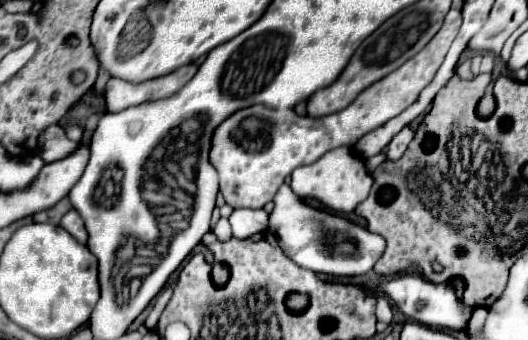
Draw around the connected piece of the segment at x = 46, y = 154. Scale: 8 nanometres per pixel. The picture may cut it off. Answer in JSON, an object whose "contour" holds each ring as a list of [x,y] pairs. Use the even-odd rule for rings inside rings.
{"contour":[[[56,124],[56,126],[48,126],[40,136],[38,136],[38,144],[40,144],[40,158],[44,162],[56,162],[62,160],[66,156],[70,156],[80,144],[72,142],[66,138],[64,130]]]}

